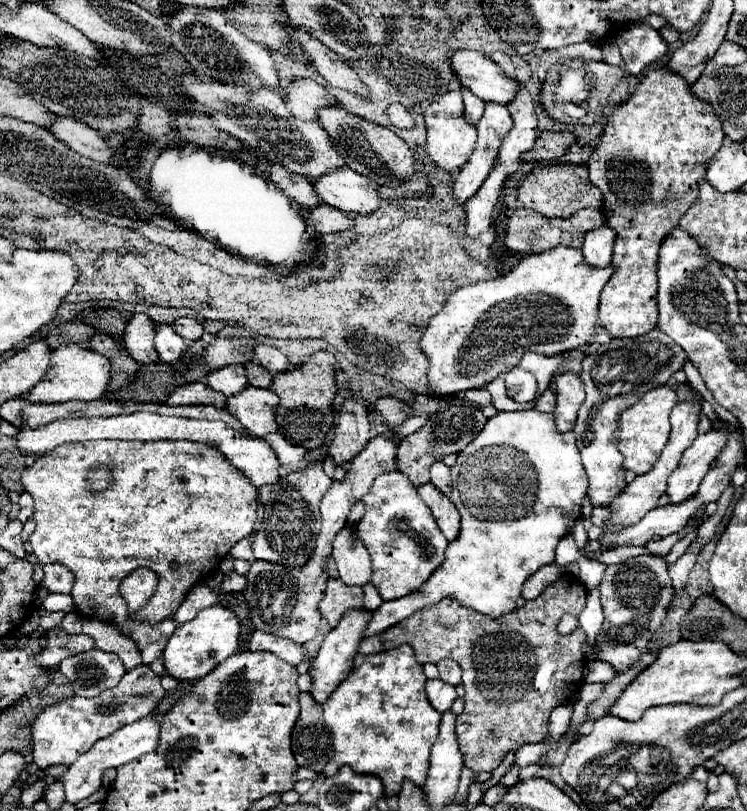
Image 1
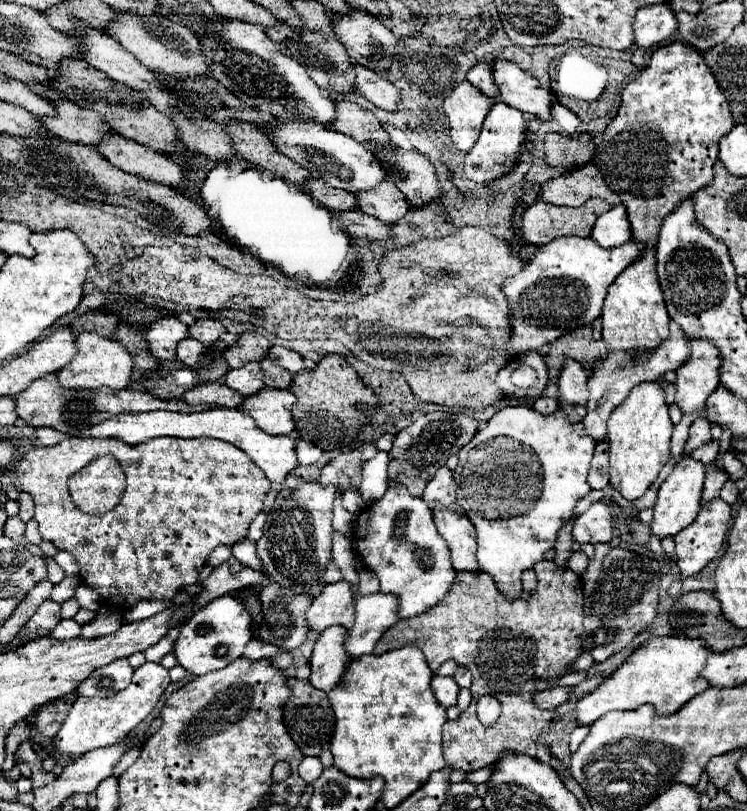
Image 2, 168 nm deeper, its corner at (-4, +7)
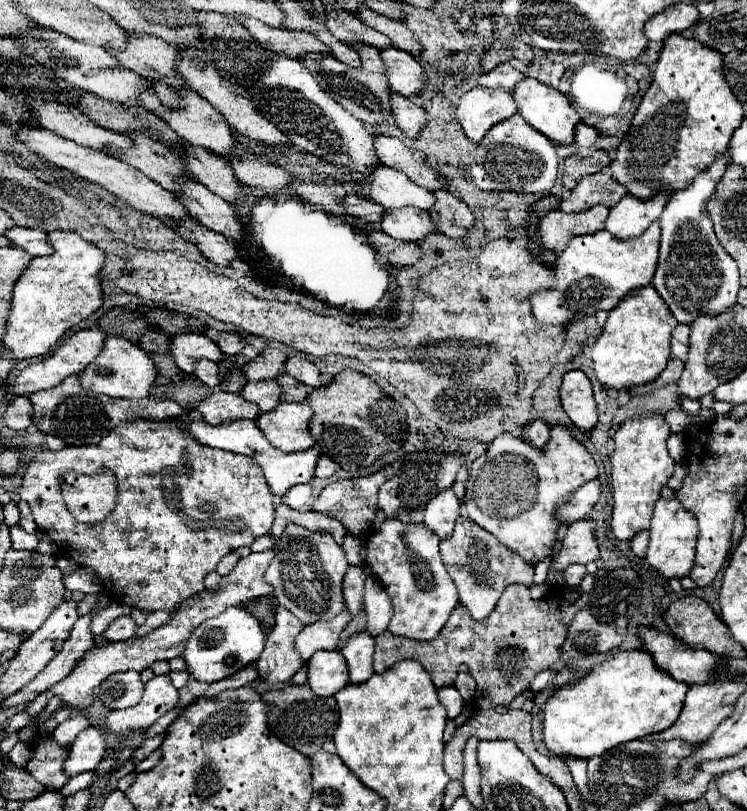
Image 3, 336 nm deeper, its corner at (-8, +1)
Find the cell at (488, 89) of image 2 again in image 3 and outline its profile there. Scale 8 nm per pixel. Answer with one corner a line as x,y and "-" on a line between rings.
501,63
493,71
481,75
479,77
479,85
483,85
483,87
503,87
503,89
513,91
515,85
519,81
523,81
523,79
525,79
525,75
521,71
513,69
509,63

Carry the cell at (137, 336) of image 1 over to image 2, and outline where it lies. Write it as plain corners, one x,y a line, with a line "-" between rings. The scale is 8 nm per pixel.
175,315
157,317
145,331
149,351
153,357
171,361
175,359
175,345
177,341
187,337
187,325
183,325

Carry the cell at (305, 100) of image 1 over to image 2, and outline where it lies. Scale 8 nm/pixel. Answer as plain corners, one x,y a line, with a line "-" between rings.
335,101
335,121
331,121
331,129
345,133
361,143
377,141
385,147
393,145
377,117
369,109
363,109
351,101

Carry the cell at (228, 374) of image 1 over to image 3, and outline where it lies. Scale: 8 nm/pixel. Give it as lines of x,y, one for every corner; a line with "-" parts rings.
257,381
247,383
241,391
243,399
255,403
263,413
275,411
275,407
281,403
281,387
277,381

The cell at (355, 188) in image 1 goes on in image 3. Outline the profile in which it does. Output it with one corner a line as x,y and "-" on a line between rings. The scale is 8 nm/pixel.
403,207
403,209
387,211
387,215
379,223
379,227
387,235
391,235
393,239
409,241
409,243
411,241
419,243
423,237
437,231
435,221
431,219
429,211
415,209
415,207

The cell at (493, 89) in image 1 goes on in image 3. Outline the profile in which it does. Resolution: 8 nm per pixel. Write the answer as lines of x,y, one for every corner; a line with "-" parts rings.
523,79
521,83
517,83
513,95
515,95
515,101
519,105
519,113
523,115
523,119
531,127
541,131
555,145
573,145
575,143
575,127
581,123
581,117
571,107
569,99
563,93
559,93
557,89
553,89
549,85
543,85
535,79

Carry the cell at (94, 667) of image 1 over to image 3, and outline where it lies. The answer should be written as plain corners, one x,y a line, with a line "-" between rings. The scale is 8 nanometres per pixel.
137,671
109,675
99,685
99,699
111,709
129,709
143,697
143,681

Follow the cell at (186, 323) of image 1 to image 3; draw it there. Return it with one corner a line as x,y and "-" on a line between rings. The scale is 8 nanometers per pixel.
219,333
215,343
225,355
239,355
245,347
245,341
237,333

